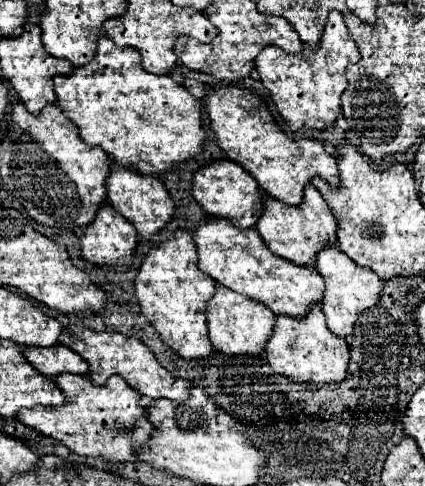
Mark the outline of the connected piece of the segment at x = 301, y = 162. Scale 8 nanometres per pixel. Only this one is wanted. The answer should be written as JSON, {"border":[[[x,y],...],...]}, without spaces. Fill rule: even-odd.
{"border":[[[237,84],[215,88],[207,98],[207,114],[211,130],[219,138],[219,146],[225,150],[227,158],[243,166],[271,198],[289,206],[299,206],[303,200],[303,188],[315,176],[327,180],[331,188],[339,186],[337,160],[325,150],[323,142],[311,138],[291,140],[273,120],[269,106],[255,92]]]}

